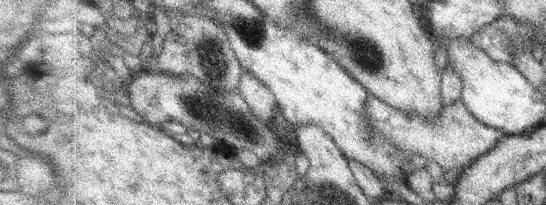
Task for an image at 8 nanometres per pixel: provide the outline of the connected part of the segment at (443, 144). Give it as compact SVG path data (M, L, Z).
M370 95L367 99L367 122L373 134L380 134L395 143L401 150L434 160L445 170L464 168L472 159L477 159L491 151L508 133L494 129L480 121L460 99L444 107L439 116L421 116L411 111L398 109Z

